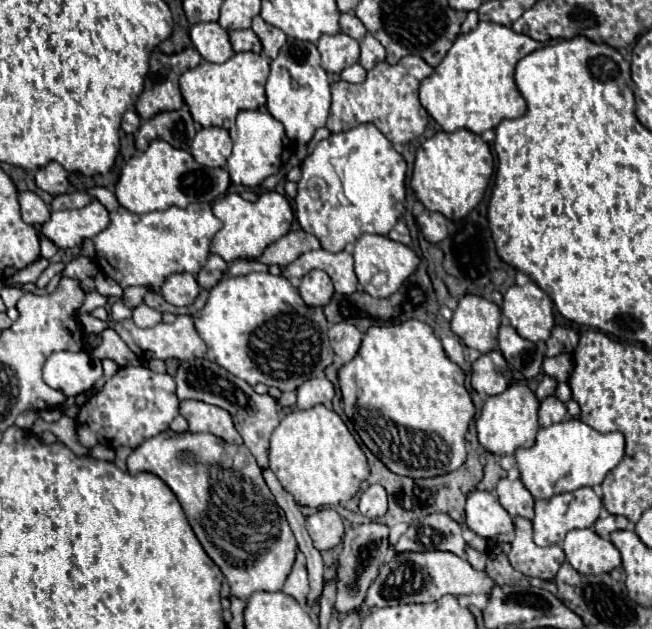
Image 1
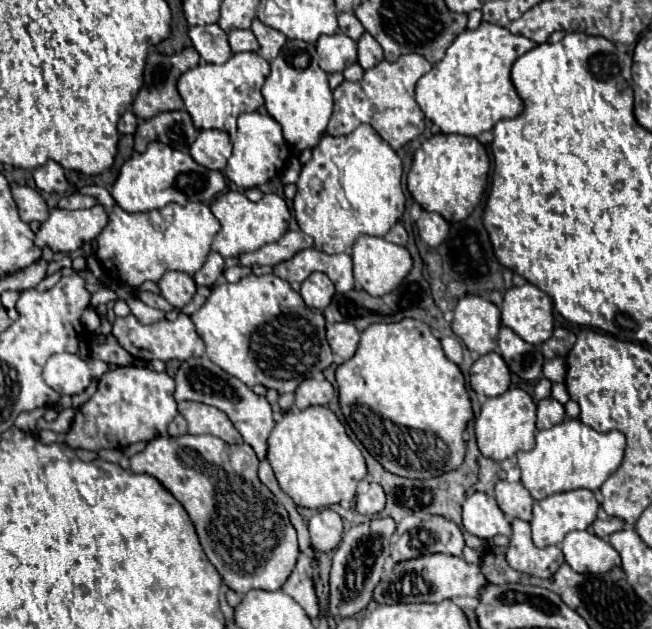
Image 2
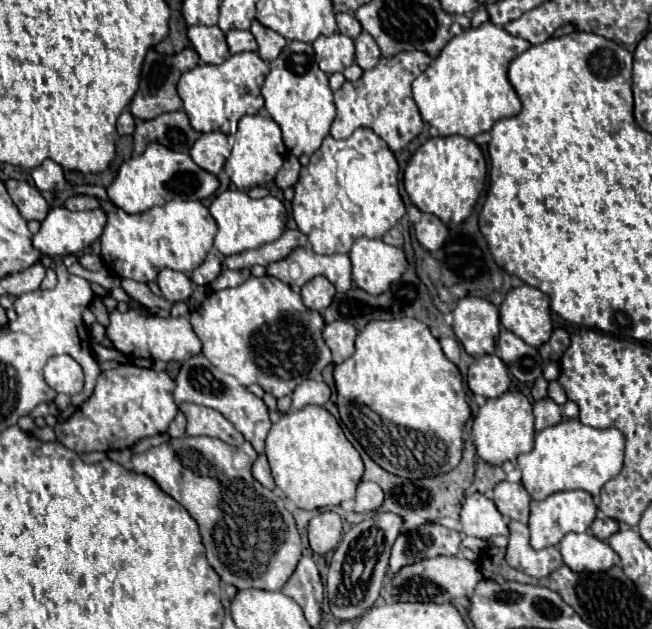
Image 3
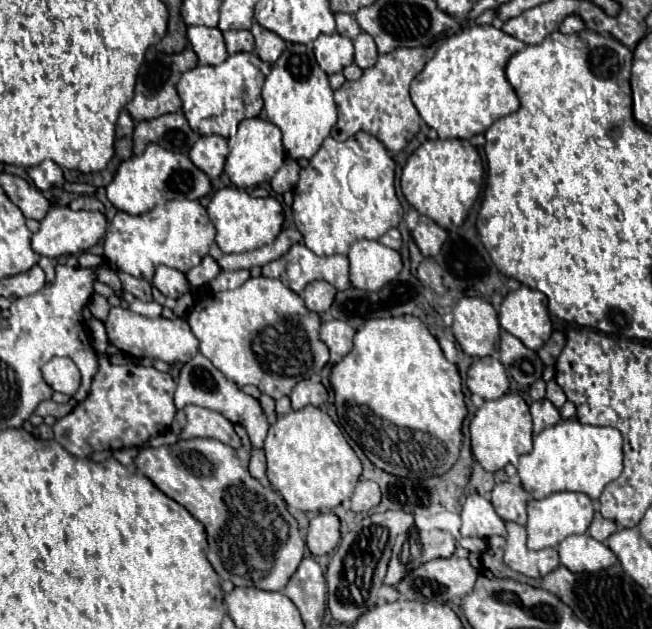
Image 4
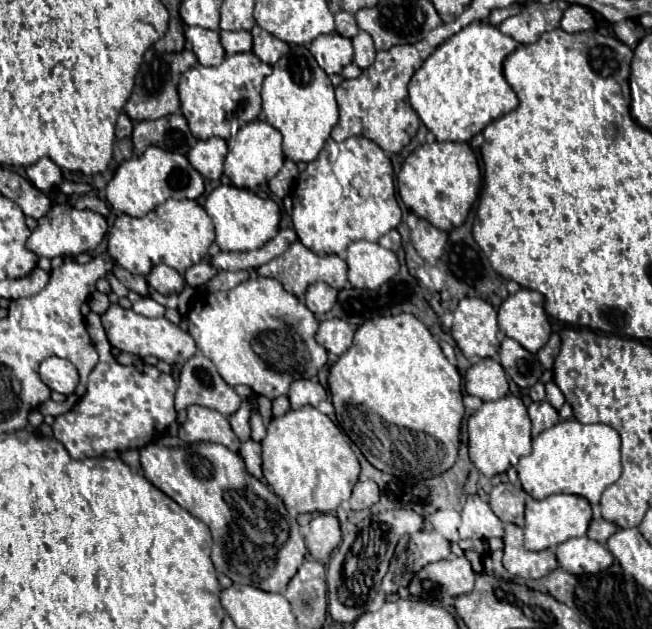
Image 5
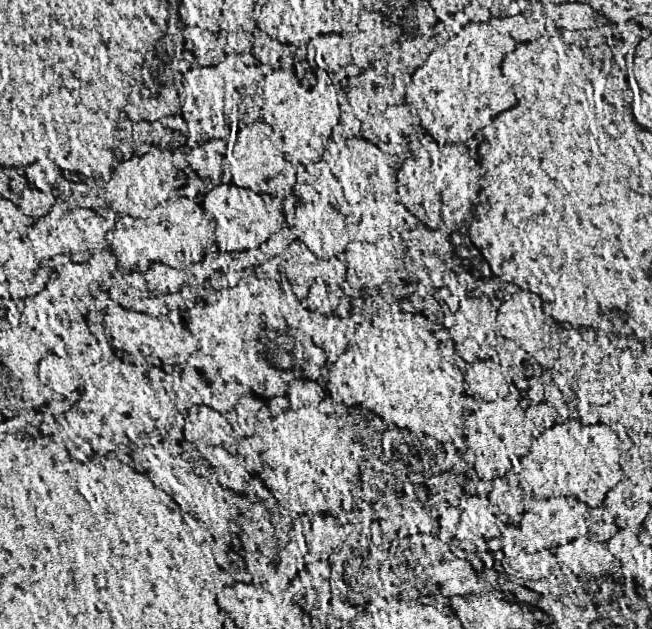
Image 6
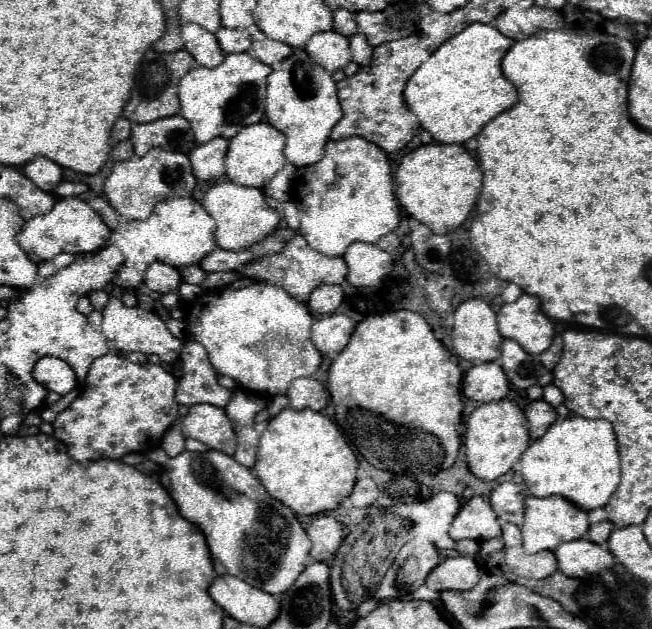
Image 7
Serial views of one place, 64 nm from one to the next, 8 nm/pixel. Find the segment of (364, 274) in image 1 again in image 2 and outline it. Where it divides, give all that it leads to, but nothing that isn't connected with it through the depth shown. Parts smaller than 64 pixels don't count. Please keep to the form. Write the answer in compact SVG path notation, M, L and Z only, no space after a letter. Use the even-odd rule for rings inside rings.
M360 236L352 248L354 278L370 296L384 296L392 292L412 270L412 256L404 246L386 242L380 236Z

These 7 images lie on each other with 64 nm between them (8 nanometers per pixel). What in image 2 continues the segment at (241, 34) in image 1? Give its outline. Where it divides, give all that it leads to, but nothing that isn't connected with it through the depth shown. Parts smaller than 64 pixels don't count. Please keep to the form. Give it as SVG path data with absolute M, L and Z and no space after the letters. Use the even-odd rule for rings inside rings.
M232 30L228 32L228 40L232 46L232 52L258 52L260 44L256 40L256 36L252 34L252 30Z

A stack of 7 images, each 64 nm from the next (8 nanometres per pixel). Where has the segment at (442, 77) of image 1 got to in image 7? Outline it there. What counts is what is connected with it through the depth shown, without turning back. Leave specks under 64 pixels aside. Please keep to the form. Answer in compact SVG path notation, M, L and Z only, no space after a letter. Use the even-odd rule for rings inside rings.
M472 22L432 52L432 56L410 76L404 98L418 116L422 128L426 128L436 142L464 144L474 138L488 120L516 100L514 86L500 70L500 60L510 46L512 40L498 28Z

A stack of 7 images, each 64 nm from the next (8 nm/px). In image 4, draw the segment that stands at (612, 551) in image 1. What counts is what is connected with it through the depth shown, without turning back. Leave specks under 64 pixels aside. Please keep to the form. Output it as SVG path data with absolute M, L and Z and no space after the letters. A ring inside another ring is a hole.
M568 536L558 546L560 562L570 572L598 572L616 564L616 554L604 544L594 540L592 536Z

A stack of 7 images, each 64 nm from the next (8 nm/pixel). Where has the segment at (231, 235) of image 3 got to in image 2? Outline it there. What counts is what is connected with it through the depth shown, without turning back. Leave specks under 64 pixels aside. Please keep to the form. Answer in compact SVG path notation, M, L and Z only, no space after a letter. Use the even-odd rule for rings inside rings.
M226 192L212 202L212 214L222 224L220 232L214 236L212 250L222 258L236 258L238 254L256 252L264 244L276 242L280 236L284 236L290 222L290 210L284 198L280 198L278 194L264 194L264 198L254 204L240 192Z

